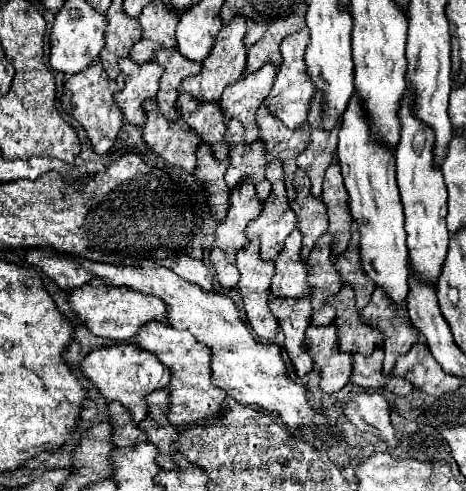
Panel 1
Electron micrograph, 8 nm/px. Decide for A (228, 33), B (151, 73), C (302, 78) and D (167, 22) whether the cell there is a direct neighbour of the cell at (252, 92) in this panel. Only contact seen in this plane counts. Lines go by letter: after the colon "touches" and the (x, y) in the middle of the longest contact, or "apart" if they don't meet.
A: touches (229, 85)
B: apart
C: touches (272, 84)
D: apart

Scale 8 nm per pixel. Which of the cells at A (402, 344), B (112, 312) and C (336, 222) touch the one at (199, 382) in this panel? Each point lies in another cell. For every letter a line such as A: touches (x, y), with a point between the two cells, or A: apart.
A: apart
B: touches (145, 323)
C: apart

